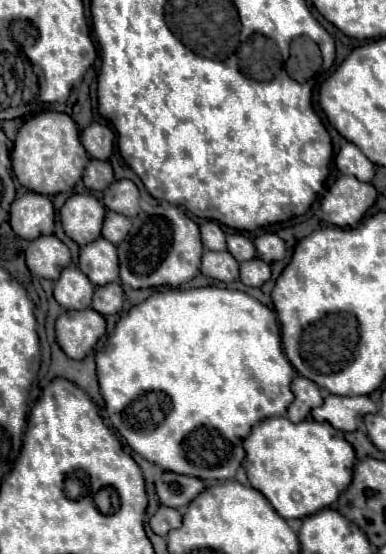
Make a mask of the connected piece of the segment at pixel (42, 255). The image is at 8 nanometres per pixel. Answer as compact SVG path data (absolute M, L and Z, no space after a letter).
M40 236L26 248L26 266L32 274L56 280L70 264L70 250L56 236Z

